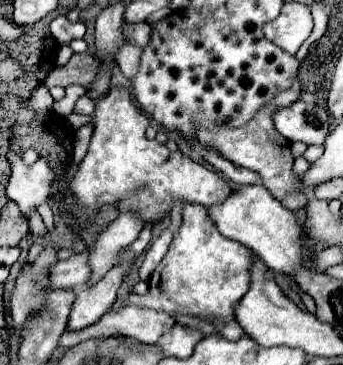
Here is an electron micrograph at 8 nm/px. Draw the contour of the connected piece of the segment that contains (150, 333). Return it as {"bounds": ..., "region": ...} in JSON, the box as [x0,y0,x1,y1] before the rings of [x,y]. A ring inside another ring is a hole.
{"bounds":[59,305,175,349],"region":[[[127,305],[119,311],[109,311],[101,321],[97,321],[91,327],[85,327],[81,331],[67,331],[59,339],[59,345],[69,349],[87,339],[111,337],[115,333],[133,337],[143,343],[153,343],[153,341],[157,341],[157,337],[161,337],[165,331],[169,331],[173,323],[175,323],[175,319],[171,315],[167,315],[165,311]]]}

